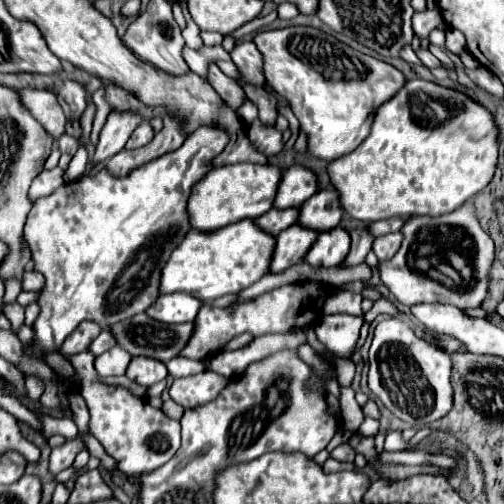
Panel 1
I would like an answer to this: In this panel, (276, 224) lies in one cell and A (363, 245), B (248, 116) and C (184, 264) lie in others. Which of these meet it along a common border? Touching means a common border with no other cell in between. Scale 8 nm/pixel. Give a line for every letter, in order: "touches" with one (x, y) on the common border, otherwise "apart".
A: apart
B: apart
C: touches (262, 229)

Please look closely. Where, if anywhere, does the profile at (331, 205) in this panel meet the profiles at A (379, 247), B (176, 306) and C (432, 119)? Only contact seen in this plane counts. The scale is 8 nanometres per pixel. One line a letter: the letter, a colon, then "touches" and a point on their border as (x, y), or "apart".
A: apart
B: apart
C: touches (338, 200)

